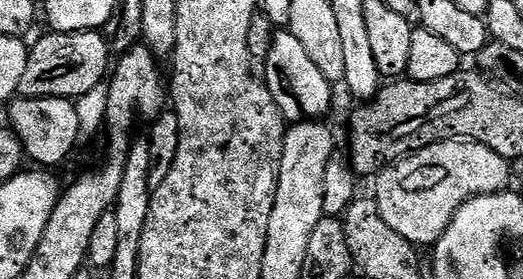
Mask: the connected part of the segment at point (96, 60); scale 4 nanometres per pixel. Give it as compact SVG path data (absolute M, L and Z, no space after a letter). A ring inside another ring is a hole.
M100 30L53 31L42 34L41 40L29 48L27 69L23 72L23 81L19 81L19 92L27 99L75 101L83 93L91 93L91 89L102 86L110 71L109 46Z

